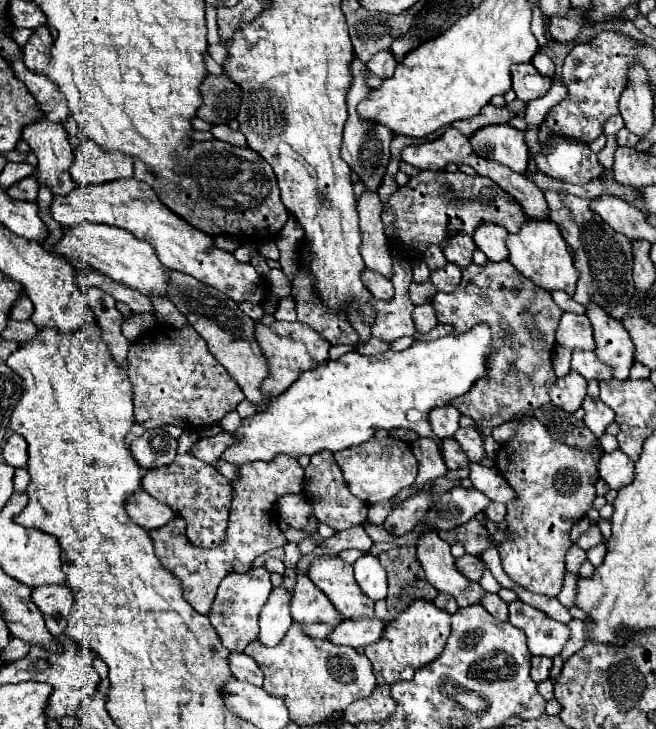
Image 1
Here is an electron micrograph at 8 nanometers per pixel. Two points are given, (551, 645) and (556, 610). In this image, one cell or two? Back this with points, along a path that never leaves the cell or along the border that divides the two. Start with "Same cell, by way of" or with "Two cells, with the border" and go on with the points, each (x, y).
Two cells, with the border (518, 600), (540, 609), (555, 621), (567, 624)

